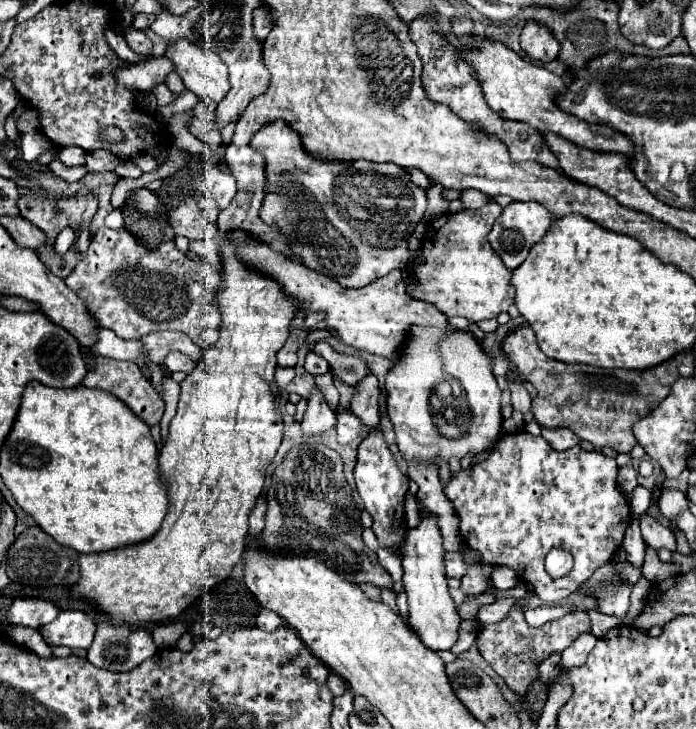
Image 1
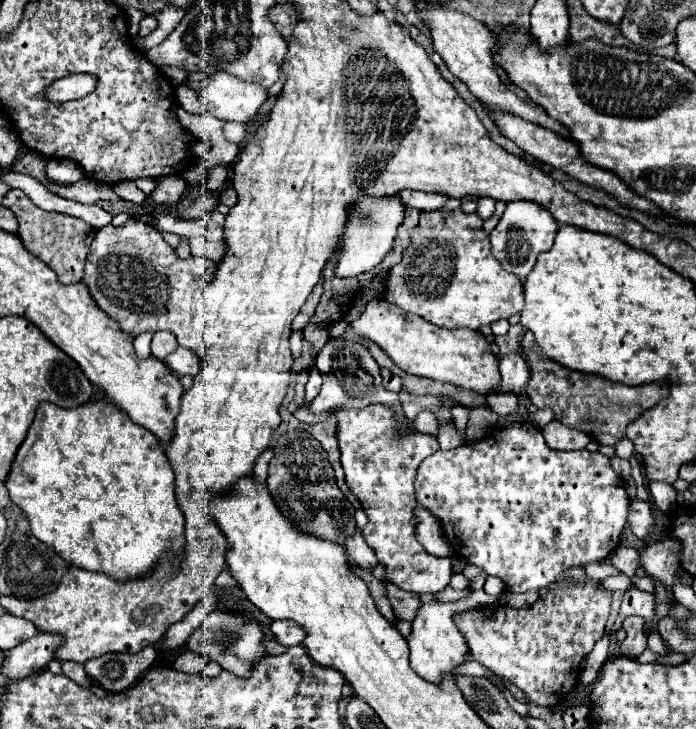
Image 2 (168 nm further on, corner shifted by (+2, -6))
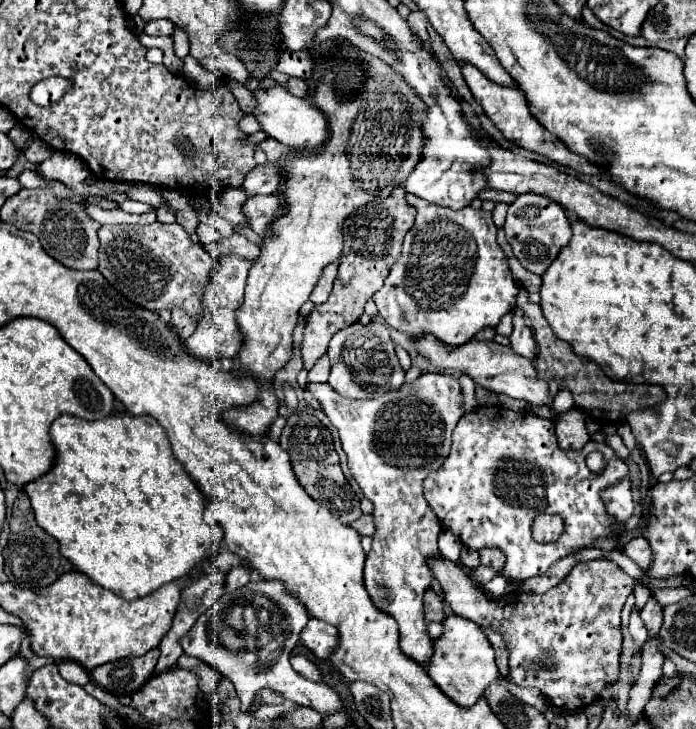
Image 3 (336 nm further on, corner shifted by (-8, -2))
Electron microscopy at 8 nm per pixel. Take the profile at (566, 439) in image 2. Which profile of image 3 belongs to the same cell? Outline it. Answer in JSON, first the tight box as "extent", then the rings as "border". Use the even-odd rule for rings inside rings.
{"extent":[555,408,589,450],"border":[[[573,408],[561,416],[555,418],[555,434],[559,446],[563,450],[579,450],[589,442],[587,426],[585,426],[585,416]]]}

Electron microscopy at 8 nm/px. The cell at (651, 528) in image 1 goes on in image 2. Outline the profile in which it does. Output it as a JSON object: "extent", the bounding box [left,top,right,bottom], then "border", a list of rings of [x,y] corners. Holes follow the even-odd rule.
{"extent":[627,498,653,538],"border":[[[633,498],[629,502],[629,516],[627,516],[627,522],[631,526],[631,532],[637,536],[637,538],[645,538],[647,532],[651,530],[651,524],[653,524],[653,516],[651,516],[651,508],[649,508],[649,502],[643,502],[639,498]]]}

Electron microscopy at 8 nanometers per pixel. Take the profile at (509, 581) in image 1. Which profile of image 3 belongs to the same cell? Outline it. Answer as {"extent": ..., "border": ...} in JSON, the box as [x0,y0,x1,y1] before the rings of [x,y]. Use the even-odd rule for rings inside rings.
{"extent":[485,574,509,598],"border":[[[499,574],[499,576],[495,576],[491,582],[485,584],[485,592],[487,592],[487,596],[491,596],[491,598],[501,598],[503,592],[505,592],[505,588],[507,588],[507,584],[509,584],[509,582]]]}

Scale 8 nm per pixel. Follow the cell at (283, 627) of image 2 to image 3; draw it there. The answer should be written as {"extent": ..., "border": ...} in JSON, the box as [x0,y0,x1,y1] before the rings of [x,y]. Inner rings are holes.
{"extent":[299,618,335,658],"border":[[[311,618],[299,638],[317,658],[327,658],[331,648],[335,648],[335,626]]]}

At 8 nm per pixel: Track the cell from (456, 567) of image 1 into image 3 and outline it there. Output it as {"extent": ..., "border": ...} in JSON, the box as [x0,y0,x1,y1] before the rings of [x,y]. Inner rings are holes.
{"extent":[307,372,463,664],"border":[[[429,372],[423,374],[413,386],[403,384],[401,390],[393,394],[373,398],[373,400],[357,400],[357,408],[347,398],[335,394],[335,390],[328,383],[307,384],[307,390],[321,402],[323,412],[331,420],[331,424],[339,430],[339,438],[343,450],[347,454],[347,462],[355,482],[361,486],[365,498],[373,502],[373,520],[375,520],[375,534],[373,534],[373,548],[365,560],[365,588],[377,604],[379,610],[391,614],[399,624],[401,634],[401,648],[407,656],[417,660],[419,664],[427,664],[431,658],[431,638],[427,634],[427,624],[423,620],[423,592],[433,580],[433,572],[429,568],[429,554],[439,554],[437,536],[441,532],[441,524],[423,498],[423,480],[429,472],[443,464],[451,446],[451,434],[459,418],[463,416],[461,410],[461,386],[451,374]]]}

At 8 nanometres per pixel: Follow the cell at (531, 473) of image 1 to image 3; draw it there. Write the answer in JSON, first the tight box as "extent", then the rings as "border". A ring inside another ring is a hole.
{"extent":[423,406,629,582],"border":[[[481,406],[473,412],[465,414],[455,432],[453,446],[443,466],[431,472],[423,482],[423,494],[441,524],[451,530],[467,548],[483,550],[483,548],[499,548],[507,562],[503,568],[503,576],[511,582],[523,582],[527,578],[543,576],[557,560],[573,554],[581,548],[593,548],[595,542],[607,540],[617,534],[615,518],[607,512],[603,502],[603,492],[623,478],[627,478],[629,470],[623,460],[619,460],[605,442],[589,442],[581,450],[561,450],[555,440],[555,432],[549,426],[547,418],[539,418],[531,412],[513,412],[501,406]],[[593,450],[605,454],[607,468],[603,474],[593,474],[585,466],[585,456]],[[539,514],[557,514],[565,522],[565,534],[557,542],[539,544],[531,538],[531,522]]]}

